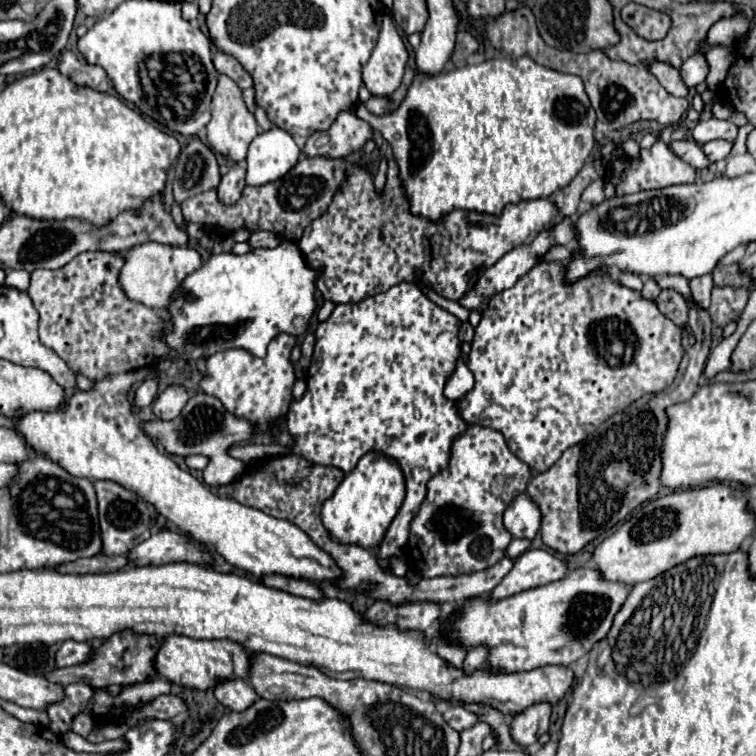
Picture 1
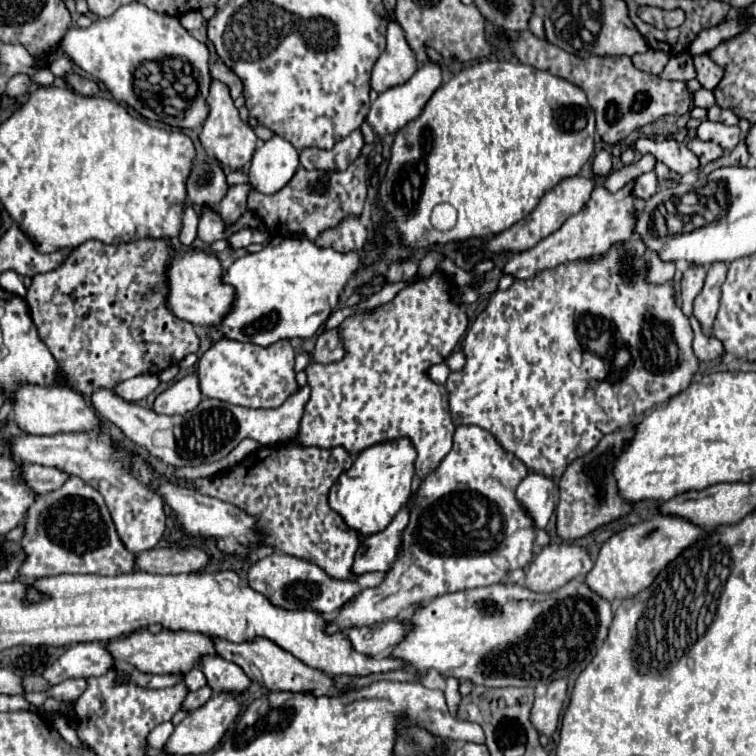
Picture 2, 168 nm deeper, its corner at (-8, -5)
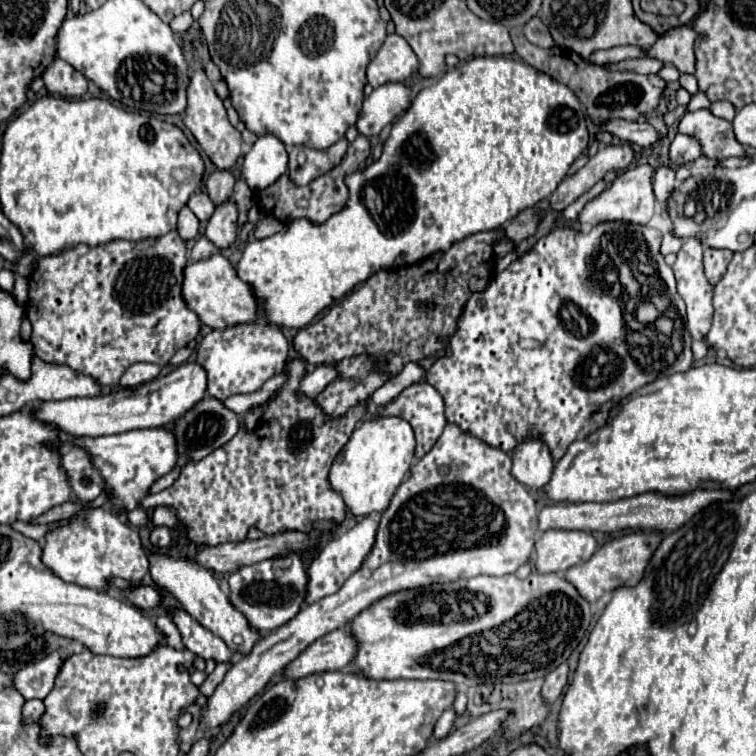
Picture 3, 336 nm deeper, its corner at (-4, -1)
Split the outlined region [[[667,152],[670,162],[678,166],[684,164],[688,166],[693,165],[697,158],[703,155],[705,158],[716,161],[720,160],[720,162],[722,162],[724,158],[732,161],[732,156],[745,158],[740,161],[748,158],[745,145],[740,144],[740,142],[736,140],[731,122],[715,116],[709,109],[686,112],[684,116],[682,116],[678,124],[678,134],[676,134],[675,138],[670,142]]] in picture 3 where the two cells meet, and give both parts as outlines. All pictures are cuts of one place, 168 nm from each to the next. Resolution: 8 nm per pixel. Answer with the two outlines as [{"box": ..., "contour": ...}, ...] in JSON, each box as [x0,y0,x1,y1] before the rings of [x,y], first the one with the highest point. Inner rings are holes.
[{"box":[678,109,748,162],"contour":[[[709,109],[686,112],[679,120],[678,132],[698,140],[705,158],[720,162],[724,158],[732,161],[732,156],[745,158],[740,161],[748,158],[745,145],[736,140],[731,122],[715,116]]]},{"box":[668,132,702,166],"contour":[[[678,132],[675,138],[670,142],[668,147],[668,158],[673,164],[682,166],[687,164],[693,165],[697,158],[702,157],[700,143],[692,136]]]}]

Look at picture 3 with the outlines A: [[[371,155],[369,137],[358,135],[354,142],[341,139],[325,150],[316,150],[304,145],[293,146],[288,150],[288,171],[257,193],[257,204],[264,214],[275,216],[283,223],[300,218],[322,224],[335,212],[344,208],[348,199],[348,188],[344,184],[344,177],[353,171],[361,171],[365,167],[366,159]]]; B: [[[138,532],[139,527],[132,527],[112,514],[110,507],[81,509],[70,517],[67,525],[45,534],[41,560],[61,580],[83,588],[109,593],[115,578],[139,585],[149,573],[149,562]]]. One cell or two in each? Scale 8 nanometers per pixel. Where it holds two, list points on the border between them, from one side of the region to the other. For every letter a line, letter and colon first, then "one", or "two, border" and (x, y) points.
A: two, border (349, 144), (338, 163), (316, 176), (307, 184), (293, 183), (287, 176), (287, 173)
B: one

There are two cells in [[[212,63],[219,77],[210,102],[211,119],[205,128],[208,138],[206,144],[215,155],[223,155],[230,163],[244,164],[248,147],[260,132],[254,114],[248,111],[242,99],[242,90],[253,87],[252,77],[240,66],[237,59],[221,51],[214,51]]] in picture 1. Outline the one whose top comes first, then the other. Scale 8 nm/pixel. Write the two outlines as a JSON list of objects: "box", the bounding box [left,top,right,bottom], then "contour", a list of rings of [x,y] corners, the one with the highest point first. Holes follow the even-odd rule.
[{"box":[212,51,253,90],"contour":[[[214,51],[212,63],[217,73],[228,76],[241,90],[253,87],[252,77],[240,66],[237,59],[221,51]]]},{"box":[206,74,260,164],"contour":[[[219,74],[216,90],[210,102],[211,119],[206,125],[207,146],[215,155],[223,155],[230,163],[244,164],[248,147],[257,137],[260,128],[254,114],[246,108],[243,91],[228,76]]]}]

